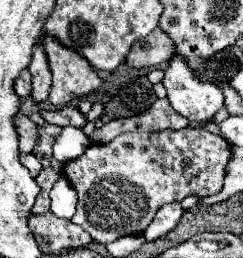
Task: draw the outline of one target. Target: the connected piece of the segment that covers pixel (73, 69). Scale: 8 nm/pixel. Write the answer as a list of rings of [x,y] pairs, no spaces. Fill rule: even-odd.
[[[43,36],[41,46],[49,60],[49,70],[53,74],[53,84],[49,92],[49,102],[53,106],[65,106],[75,98],[81,98],[101,86],[101,78],[93,72],[91,64],[83,60],[77,52],[71,52],[55,36]]]

